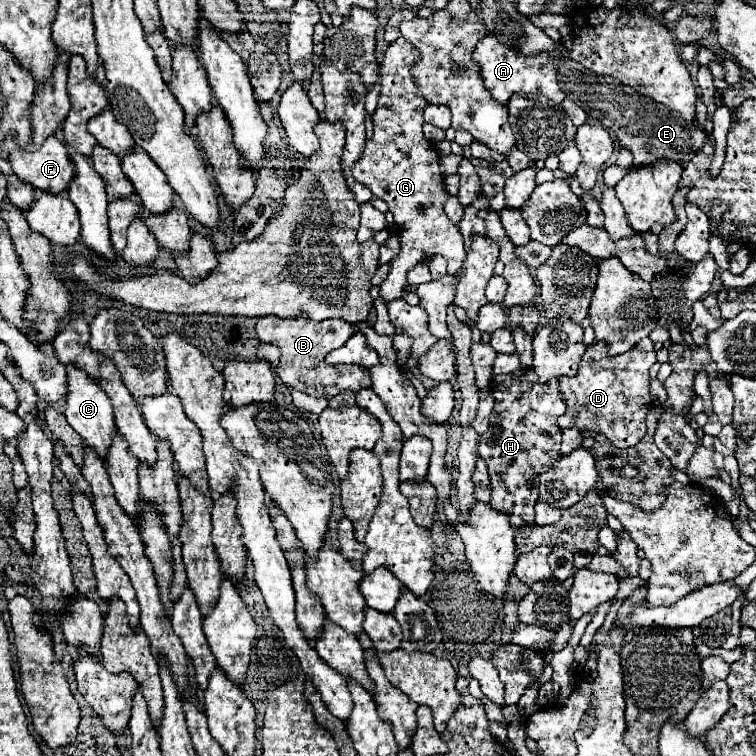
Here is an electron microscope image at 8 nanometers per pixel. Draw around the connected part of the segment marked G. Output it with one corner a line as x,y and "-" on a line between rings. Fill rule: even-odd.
399,37
387,48
387,52
385,52
385,60
383,60
383,66
381,66
381,92
379,92
379,106
377,106
377,112
375,112
375,116
373,116
373,138
367,142
367,146
365,146
365,150
363,150
363,156
361,156
359,162
355,162
355,166
353,166
353,176
357,178
357,182
365,184
365,186
367,186
367,188
377,196
377,198
381,198
381,200
389,206
389,212
393,214
395,224
397,224
397,228
399,228
401,252
393,258
393,262
391,262
391,272
389,272
387,280
379,286
379,296
381,296
383,300
387,300
387,302
403,298
403,292
407,292
407,272
409,272
409,270
411,270
419,260
427,260
427,258
431,258
433,254
441,254
441,256
449,262
449,274
455,274
455,272
463,266
463,260
465,260
465,248
463,248
463,238
461,238
461,234
459,234
459,228
453,226
451,220
443,214
443,202
445,202
449,196
447,196
447,192
445,192
443,174
441,174
441,170
439,170
439,152
437,151
437,148
431,148
431,142
429,142
429,140
425,138
425,134
423,134
423,110
425,110
427,102
423,100
423,94
419,92
419,88
417,88
417,84
415,84
415,80
413,80
413,74
411,74
411,68
417,64
419,59
420,54
417,49
403,37

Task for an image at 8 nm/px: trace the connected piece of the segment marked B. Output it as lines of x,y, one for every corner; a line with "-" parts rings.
263,316
257,322
257,338
267,344
275,344
281,350
281,364
275,368
285,386
305,392
313,398
331,398
343,390
361,390
371,388
371,378
365,376
367,370
363,366
329,366
325,364
327,352
337,346
343,346
353,334
355,328
339,318
329,318
321,322
313,322
307,316
297,318
277,318

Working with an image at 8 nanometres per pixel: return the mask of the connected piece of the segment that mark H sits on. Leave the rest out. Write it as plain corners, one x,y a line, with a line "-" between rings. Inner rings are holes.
521,368
511,374
495,376
493,382
497,388
491,388
495,398
495,408
491,414
489,430
479,438
479,456
487,462
489,478
491,478
491,506
501,512
517,514
527,524
533,522
533,506
539,498
539,476
553,468
553,464
561,458
559,446
561,446
561,428
557,426
557,418
565,412
565,406
561,402
559,384
557,378
551,378
547,384
541,384
537,374
531,368

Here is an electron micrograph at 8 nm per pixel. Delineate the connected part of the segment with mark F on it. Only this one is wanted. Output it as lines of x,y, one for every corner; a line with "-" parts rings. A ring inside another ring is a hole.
49,136
39,150
21,150
13,138
5,138
3,144
11,152
9,162
11,162
13,172
17,174
17,178
31,184
37,190
51,192
51,194
61,194
61,192
65,192
69,188
71,180
75,178
75,166
73,166
73,162
69,158
69,152
67,152
65,144
57,136

